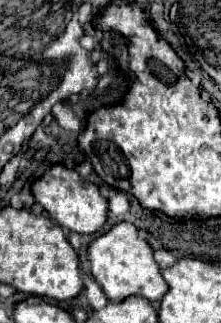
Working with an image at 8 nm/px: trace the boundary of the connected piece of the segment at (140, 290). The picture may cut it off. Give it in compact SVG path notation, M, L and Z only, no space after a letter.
M118 222L108 232L92 240L88 246L88 260L90 260L92 276L96 278L96 282L112 302L120 302L126 296L144 296L156 302L168 290L168 284L164 282L160 268L152 258L150 244L138 236L134 224Z

